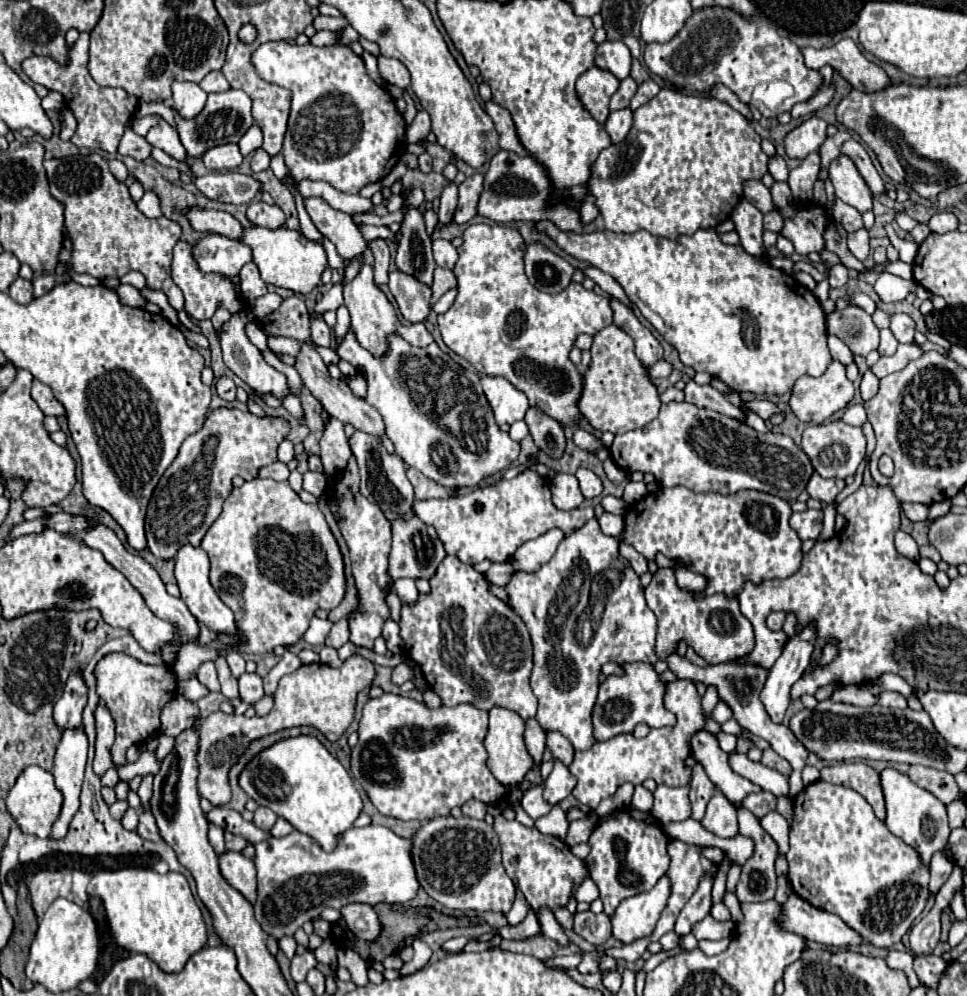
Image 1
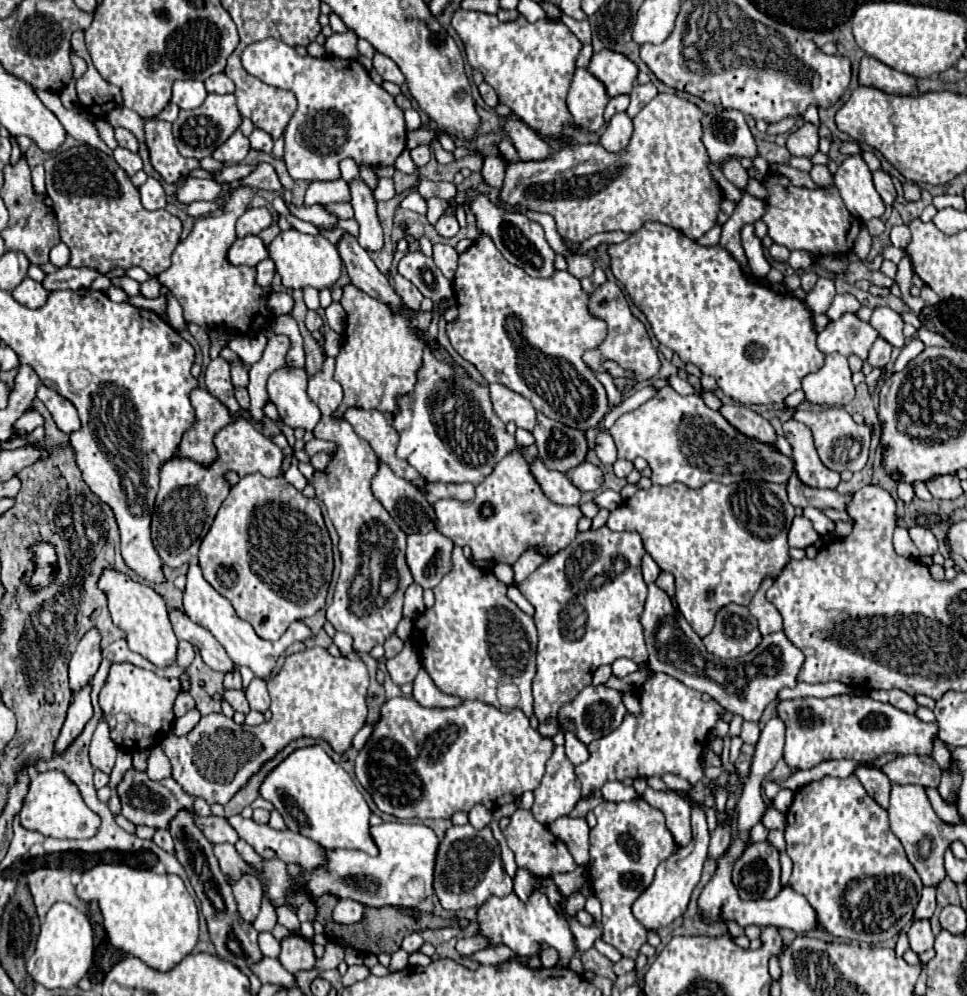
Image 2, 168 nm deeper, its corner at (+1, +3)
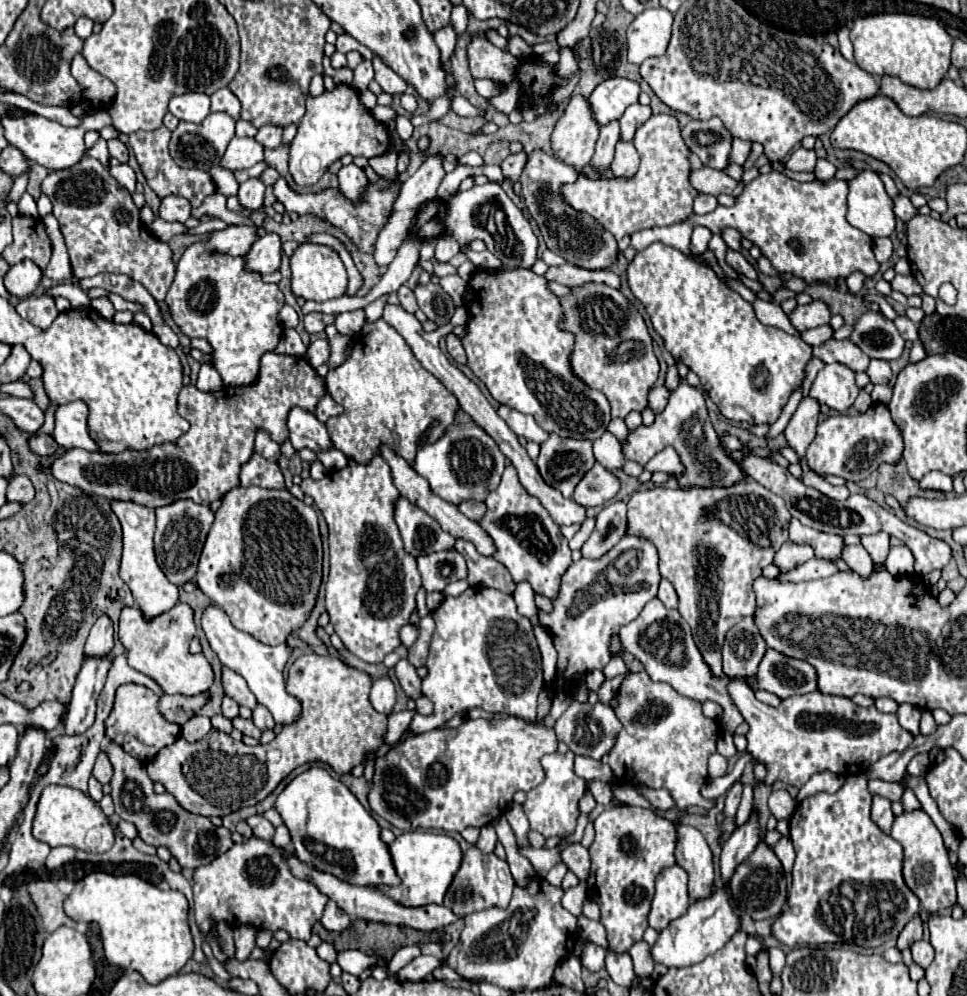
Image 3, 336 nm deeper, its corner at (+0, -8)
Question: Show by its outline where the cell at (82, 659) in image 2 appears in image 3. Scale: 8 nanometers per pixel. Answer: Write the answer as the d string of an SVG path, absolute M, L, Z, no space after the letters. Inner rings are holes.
M99 617L87 637L85 657L109 657L111 649L113 649L113 623L105 617Z

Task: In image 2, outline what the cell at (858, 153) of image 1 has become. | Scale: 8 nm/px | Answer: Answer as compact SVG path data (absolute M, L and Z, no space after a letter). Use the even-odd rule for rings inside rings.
M884 170L874 172L874 184L876 184L876 190L878 190L878 194L882 196L882 200L886 204L894 204L896 202L896 196L898 196L896 188L892 184L892 178Z

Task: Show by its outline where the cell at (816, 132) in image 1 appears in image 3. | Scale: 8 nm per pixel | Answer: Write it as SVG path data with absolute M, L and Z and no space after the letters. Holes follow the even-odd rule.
M799 145L789 161L785 163L789 171L813 171L815 169L815 163L817 163L817 155L815 155L815 149L805 149L803 145Z

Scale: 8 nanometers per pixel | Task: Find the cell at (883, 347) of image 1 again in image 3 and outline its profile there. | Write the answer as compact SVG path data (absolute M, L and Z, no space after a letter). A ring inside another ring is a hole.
M871 359L871 365L867 369L867 375L869 375L869 379L871 379L873 385L877 385L877 383L887 385L893 379L893 373L891 373L889 363L887 361L881 361L881 359Z

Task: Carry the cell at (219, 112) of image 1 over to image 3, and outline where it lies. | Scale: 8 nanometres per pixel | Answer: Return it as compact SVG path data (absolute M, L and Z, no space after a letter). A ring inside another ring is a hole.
M211 113L209 117L205 117L205 121L197 123L189 123L189 121L179 121L177 129L173 131L169 149L171 149L171 157L175 159L175 163L179 167L195 167L195 169L203 169L209 171L213 165L219 165L227 143L233 139L235 135L235 119L231 115L225 113Z

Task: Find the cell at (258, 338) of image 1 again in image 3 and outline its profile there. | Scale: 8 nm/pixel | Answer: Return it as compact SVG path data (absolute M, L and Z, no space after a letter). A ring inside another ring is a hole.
M203 363L201 365L196 387L199 387L200 391L219 391L223 387L223 381L212 364Z

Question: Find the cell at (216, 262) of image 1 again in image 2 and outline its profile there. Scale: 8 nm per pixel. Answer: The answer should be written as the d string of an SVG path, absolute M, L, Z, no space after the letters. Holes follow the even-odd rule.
M246 236L238 238L232 248L228 250L228 260L234 266L246 264L246 266L256 266L258 262L268 258L268 248L258 236Z

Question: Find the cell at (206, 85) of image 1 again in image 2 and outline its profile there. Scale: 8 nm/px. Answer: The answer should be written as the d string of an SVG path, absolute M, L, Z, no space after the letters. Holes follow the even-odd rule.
M214 74L204 84L206 84L206 90L212 94L232 94L234 92L234 84L226 74Z

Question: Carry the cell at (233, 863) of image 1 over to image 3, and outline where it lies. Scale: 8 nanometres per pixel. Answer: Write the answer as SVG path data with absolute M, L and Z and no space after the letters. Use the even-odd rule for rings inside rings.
M239 925L235 927L235 947L237 947L237 959L245 961L249 957L249 953L255 947L255 937L257 937L257 929L253 925Z

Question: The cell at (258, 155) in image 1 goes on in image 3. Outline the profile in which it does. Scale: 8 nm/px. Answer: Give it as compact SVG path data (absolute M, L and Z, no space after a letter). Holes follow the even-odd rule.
M261 127L259 133L255 135L255 141L263 145L265 149L277 149L281 145L281 127Z

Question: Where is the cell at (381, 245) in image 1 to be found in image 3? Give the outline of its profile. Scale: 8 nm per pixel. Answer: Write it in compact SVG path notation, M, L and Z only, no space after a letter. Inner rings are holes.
M347 165L347 167L341 167L339 171L339 191L349 199L353 201L353 205L359 205L367 191L367 177L363 173L363 169L359 169L357 165Z

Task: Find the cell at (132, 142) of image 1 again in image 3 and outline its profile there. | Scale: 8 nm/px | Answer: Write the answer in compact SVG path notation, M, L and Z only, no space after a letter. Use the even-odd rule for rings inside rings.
M109 139L109 153L111 157L115 157L119 163L125 163L129 159L129 151L127 151L127 145L119 139Z

